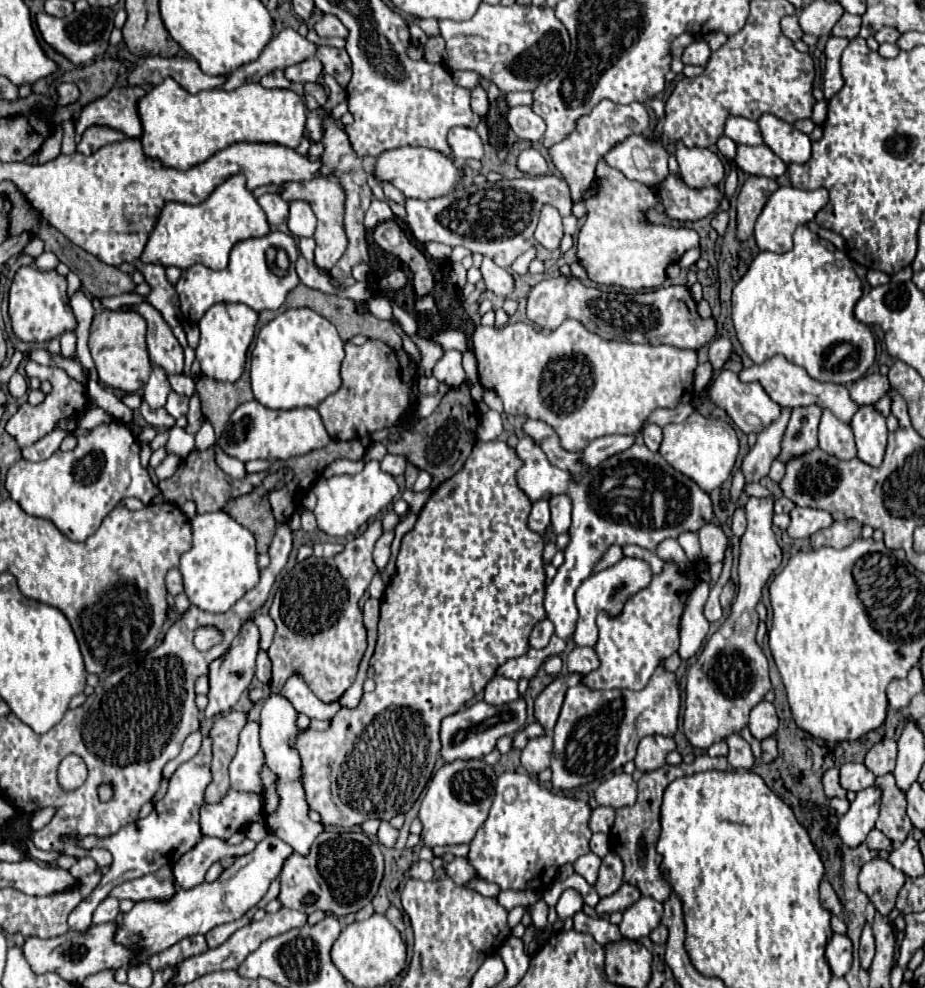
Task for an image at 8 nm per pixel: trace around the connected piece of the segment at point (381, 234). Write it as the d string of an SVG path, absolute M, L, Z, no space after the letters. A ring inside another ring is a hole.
M385 221L385 223L377 225L373 231L373 237L375 237L375 243L383 251L397 255L411 269L417 295L423 297L433 289L433 275L427 267L425 255L409 241L405 231L395 221Z

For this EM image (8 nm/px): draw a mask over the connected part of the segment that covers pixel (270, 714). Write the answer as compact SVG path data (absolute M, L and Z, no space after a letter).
M271 695L265 705L263 705L263 711L261 711L261 747L263 747L263 753L265 753L265 761L269 765L269 769L279 777L279 785L277 785L277 791L279 791L279 809L271 815L265 817L265 823L267 823L267 829L271 833L275 833L277 837L281 837L285 843L289 843L299 855L307 855L315 837L319 833L323 833L323 825L321 823L313 823L307 813L309 813L309 807L307 807L307 801L305 801L305 793L303 793L303 785L299 781L299 775L301 775L301 759L293 747L295 743L295 737L297 737L297 725L295 725L295 719L297 719L297 713L293 709L293 705L281 697L281 695Z

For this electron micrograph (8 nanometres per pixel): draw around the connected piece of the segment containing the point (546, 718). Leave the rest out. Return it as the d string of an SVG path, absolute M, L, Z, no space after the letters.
M577 673L559 675L535 699L535 719L537 719L539 725L543 725L543 729L547 731L547 735L553 733L553 727L557 723L557 717L559 717L559 711L561 711L561 703L563 703L563 697L565 697L565 691L571 685L577 685L579 681L581 681L581 675L577 675Z

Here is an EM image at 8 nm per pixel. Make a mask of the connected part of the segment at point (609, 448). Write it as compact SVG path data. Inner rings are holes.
M609 435L609 437L599 437L591 441L583 451L579 463L583 467L597 467L601 461L609 459L615 453L621 453L633 445L635 435Z

